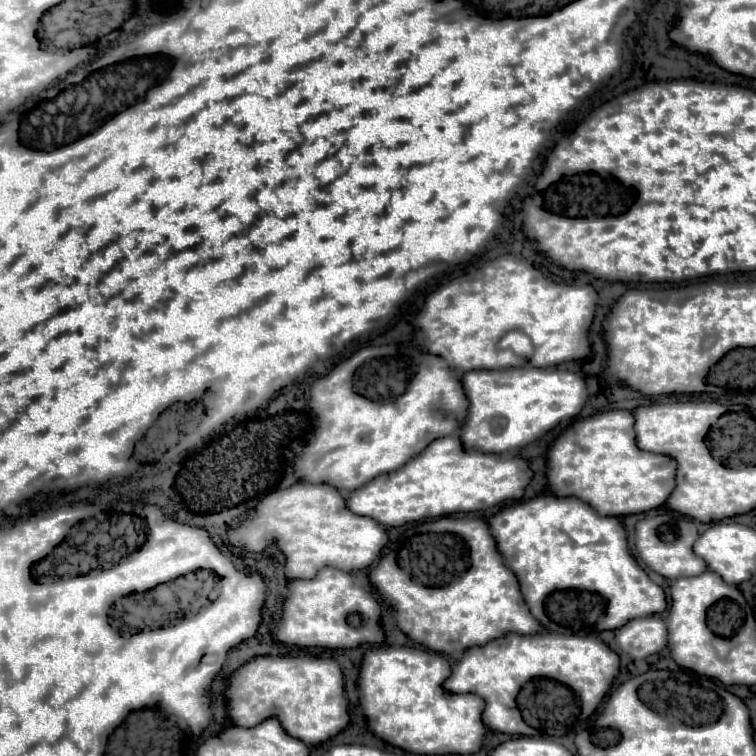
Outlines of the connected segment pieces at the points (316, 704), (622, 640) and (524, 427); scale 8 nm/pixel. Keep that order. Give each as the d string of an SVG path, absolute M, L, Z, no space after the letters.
M259 656L243 664L233 672L229 684L225 688L227 698L227 716L235 726L253 728L267 718L277 718L285 732L307 746L315 746L327 742L335 734L339 734L349 724L347 698L343 692L343 674L335 660L311 658L311 656Z
M655 616L635 618L633 622L627 622L615 630L615 642L631 658L647 658L647 654L651 656L665 648L667 624Z
M533 366L473 370L463 376L463 382L465 394L469 394L469 418L465 418L459 438L465 442L465 450L485 450L485 454L523 448L559 422L577 416L587 400L585 380L567 370L543 370Z

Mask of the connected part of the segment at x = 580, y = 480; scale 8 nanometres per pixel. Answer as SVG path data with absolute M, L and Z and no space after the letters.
M609 410L571 424L547 452L547 482L555 496L577 496L601 516L627 516L653 510L675 488L675 460L643 452L635 444L633 414Z

